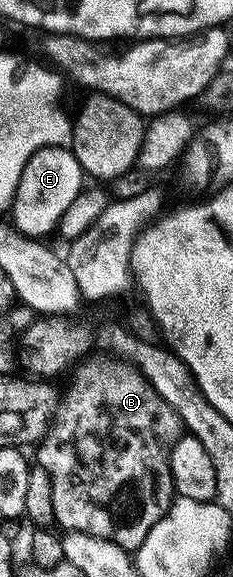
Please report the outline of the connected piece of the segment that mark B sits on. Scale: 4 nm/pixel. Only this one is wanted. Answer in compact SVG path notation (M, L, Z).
M119 355L112 357L90 357L85 356L83 360L75 366L76 374L72 377L72 382L68 385L68 390L64 393L64 398L59 398L55 406L52 418L44 436L38 442L36 457L39 468L45 469L50 475L52 484L52 494L54 495L54 515L56 516L55 524L64 531L75 531L77 533L92 533L95 537L101 537L107 541L113 541L116 545L122 546L123 549L135 551L150 535L150 527L158 523L167 513L174 500L174 486L172 483L172 468L170 467L170 455L172 454L172 444L182 436L182 422L180 416L154 391L154 387L149 383L144 374L132 364L131 361L125 361Z

